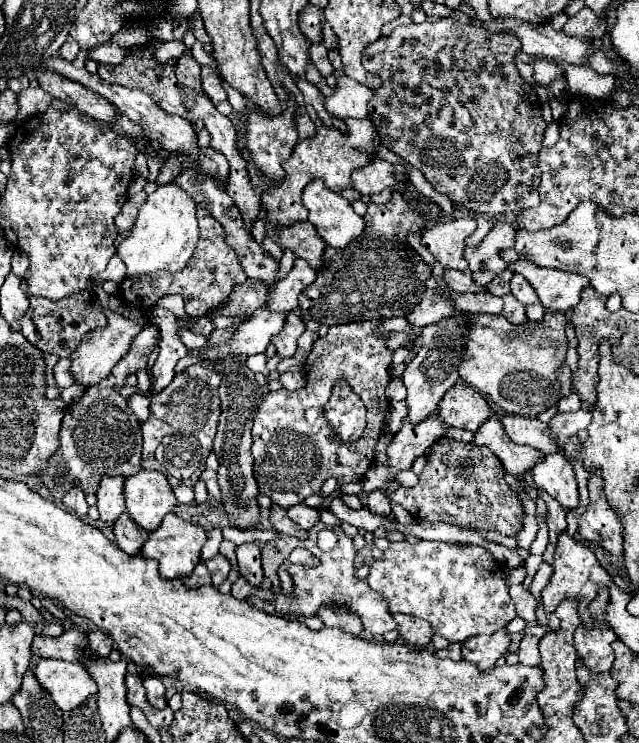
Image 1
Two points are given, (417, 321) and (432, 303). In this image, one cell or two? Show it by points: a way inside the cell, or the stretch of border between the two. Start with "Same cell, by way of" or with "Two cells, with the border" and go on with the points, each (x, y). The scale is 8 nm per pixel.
Same cell, by way of (427, 314)

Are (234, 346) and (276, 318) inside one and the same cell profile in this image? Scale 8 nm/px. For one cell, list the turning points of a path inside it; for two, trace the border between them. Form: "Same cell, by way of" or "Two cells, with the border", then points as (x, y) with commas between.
Same cell, by way of (243, 346)

